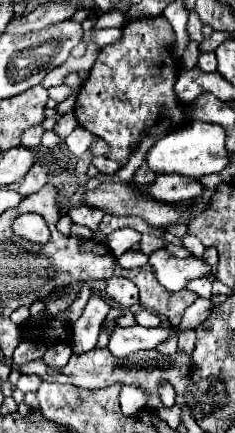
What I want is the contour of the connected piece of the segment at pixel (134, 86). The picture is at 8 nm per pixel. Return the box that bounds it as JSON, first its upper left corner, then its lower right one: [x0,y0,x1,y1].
[73,16,189,166]

